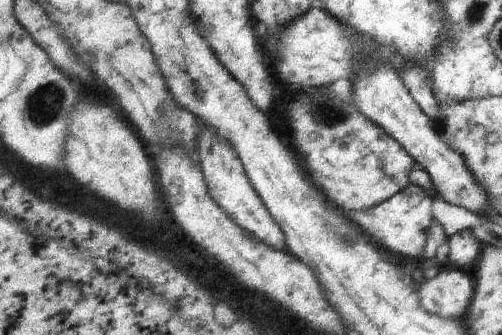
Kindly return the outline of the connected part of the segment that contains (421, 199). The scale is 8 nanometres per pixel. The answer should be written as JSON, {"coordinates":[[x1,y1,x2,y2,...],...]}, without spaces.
{"coordinates":[[409,184,385,202,365,210,344,212,349,220,355,220,365,233,371,236,373,244,380,244,393,254,413,258,423,252,429,227,435,220,431,213,432,204,433,197,430,197,421,187]]}

